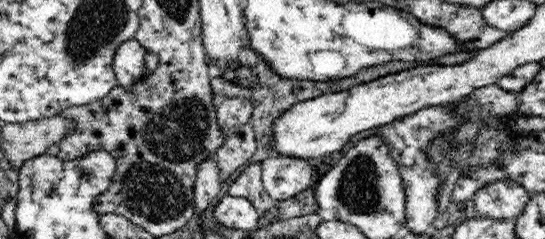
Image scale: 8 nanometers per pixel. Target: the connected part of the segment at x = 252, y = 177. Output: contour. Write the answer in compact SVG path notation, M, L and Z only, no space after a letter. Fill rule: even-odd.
M260 163L244 167L241 174L230 184L227 194L247 199L259 212L275 207L278 201L272 199L264 189L261 175Z

